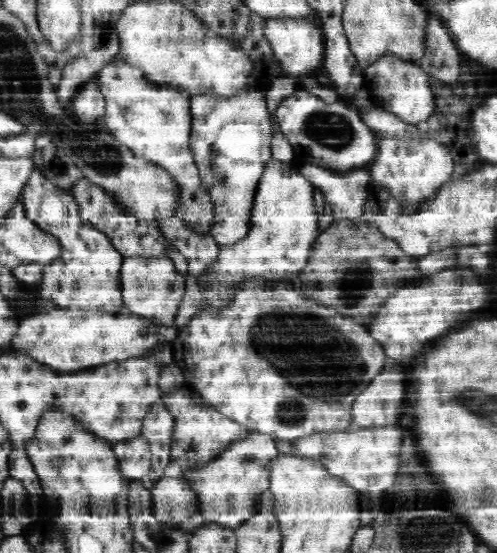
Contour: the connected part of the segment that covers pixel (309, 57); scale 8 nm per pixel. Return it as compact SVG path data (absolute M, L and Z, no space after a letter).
M270 16L263 18L263 32L270 41L280 66L290 76L302 76L320 67L325 54L323 31L311 16Z

